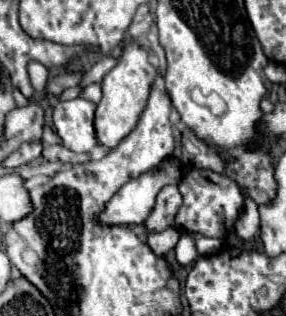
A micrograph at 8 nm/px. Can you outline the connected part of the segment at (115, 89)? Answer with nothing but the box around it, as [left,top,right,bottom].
[95,42,155,150]

